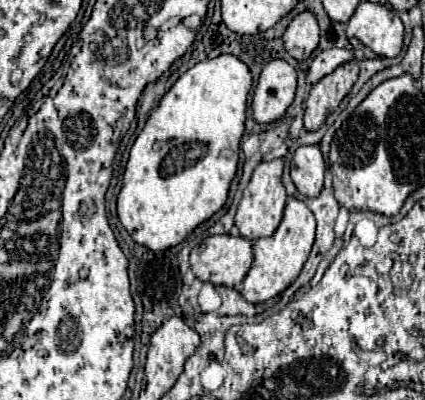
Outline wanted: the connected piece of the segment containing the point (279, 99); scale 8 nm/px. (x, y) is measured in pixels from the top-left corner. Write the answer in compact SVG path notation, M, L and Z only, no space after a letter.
M270 60L258 78L252 96L252 116L258 124L270 124L284 116L296 94L296 70L286 60Z

